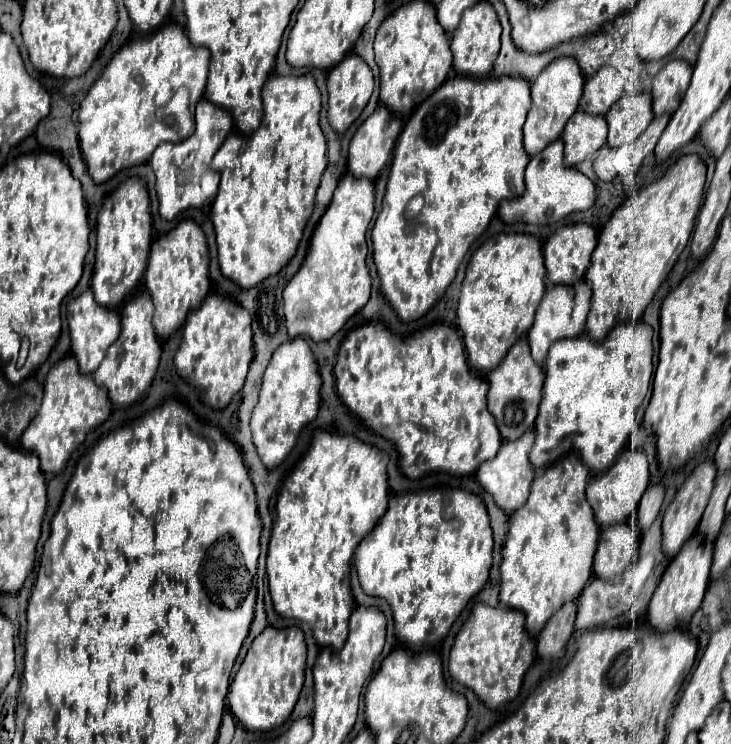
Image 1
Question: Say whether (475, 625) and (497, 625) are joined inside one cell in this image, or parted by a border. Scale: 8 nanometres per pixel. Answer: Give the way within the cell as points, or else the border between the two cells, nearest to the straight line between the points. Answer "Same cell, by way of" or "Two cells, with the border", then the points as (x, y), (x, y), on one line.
Same cell, by way of (487, 621)

